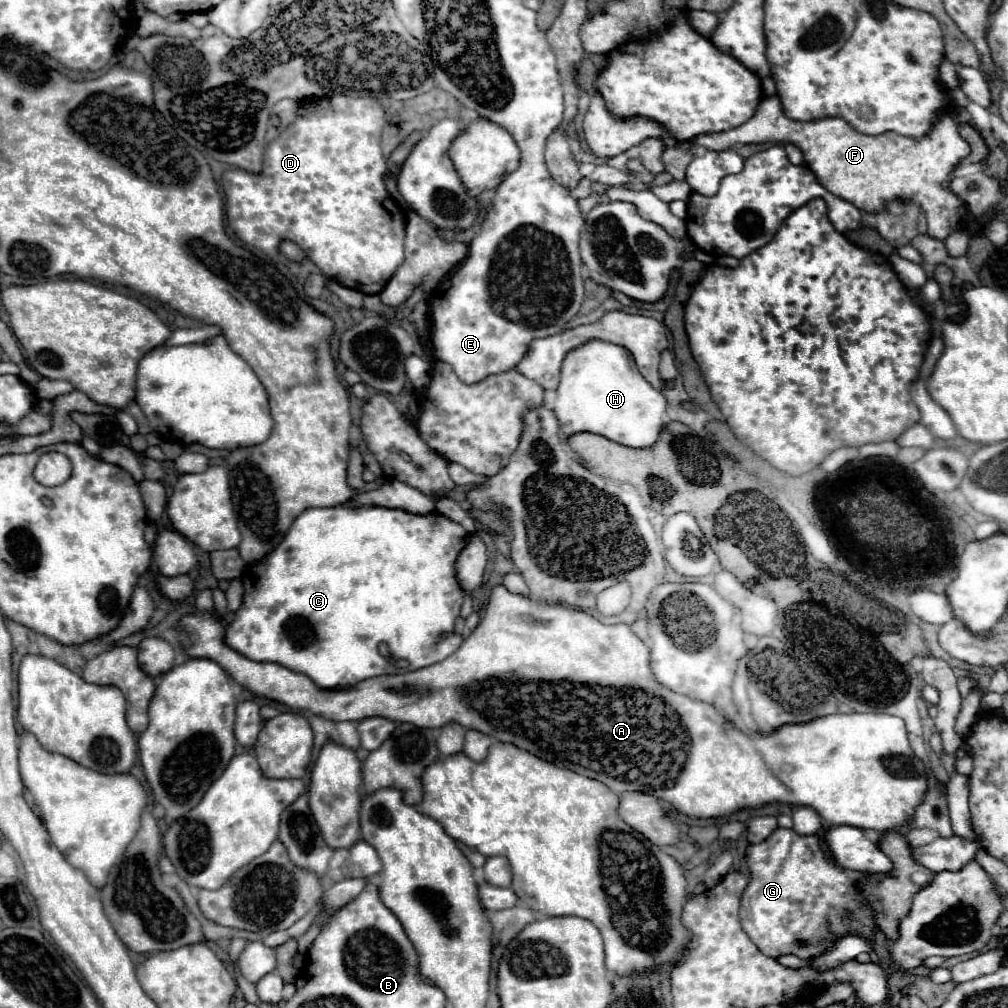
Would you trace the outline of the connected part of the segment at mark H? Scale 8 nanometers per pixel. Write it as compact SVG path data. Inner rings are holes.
M588 341L584 347L578 347L566 355L562 363L562 379L556 389L554 413L560 423L564 439L572 437L574 433L590 431L590 433L608 437L620 445L638 447L638 449L652 447L658 441L668 421L666 419L666 397L660 391L656 391L650 383L646 383L646 379L638 373L632 355L628 355L624 347L604 343L604 341Z

